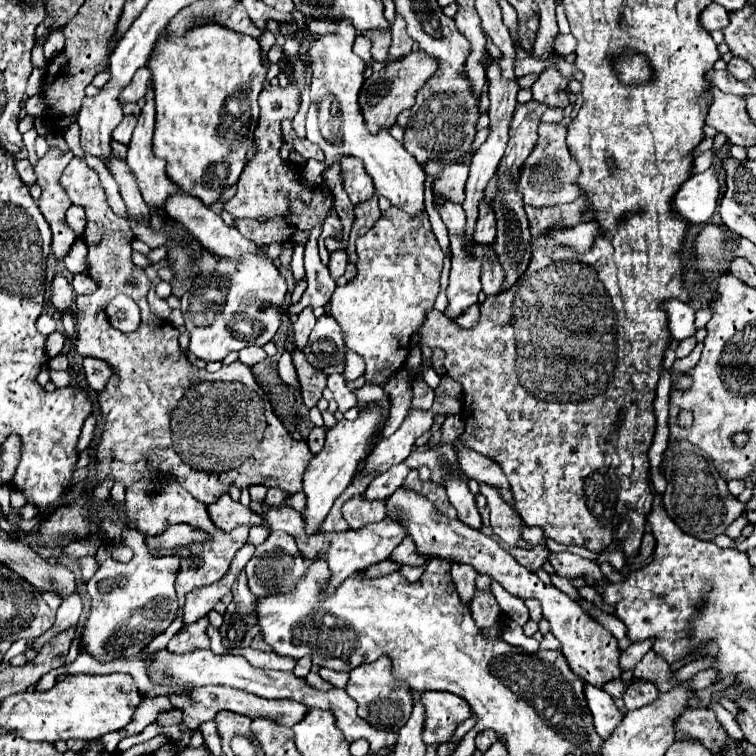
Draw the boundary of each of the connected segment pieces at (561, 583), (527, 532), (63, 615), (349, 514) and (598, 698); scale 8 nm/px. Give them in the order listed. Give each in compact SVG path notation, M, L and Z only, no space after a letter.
M552 574L552 584L558 588L558 590L562 590L562 592L566 592L570 598L580 598L578 596L578 592L576 592L576 588L566 580L566 578L562 578L562 576L558 576L558 574Z
M524 528L522 538L528 544L538 544L538 542L544 542L544 532L542 532L542 528Z
M74 594L74 596L68 596L58 612L56 612L56 622L54 626L50 628L50 632L38 636L38 640L32 640L32 644L28 646L30 650L34 652L40 652L42 644L46 644L46 640L52 640L54 636L58 636L58 632L64 632L66 628L72 628L74 624L78 624L78 618L80 618L80 612L82 612L82 600L80 600L80 594Z
M362 496L350 498L344 504L342 512L344 512L344 520L350 524L350 528L356 528L356 530L368 522L378 522L386 516L386 508L384 508L382 500L368 502Z
M584 684L584 696L594 716L594 728L602 738L606 738L622 720L620 710L614 706L614 700L602 688L594 688L594 684Z

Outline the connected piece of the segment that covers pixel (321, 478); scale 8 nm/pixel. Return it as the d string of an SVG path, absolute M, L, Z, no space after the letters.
M368 402L368 406L360 408L360 414L356 420L338 420L334 426L326 428L326 444L318 456L310 462L304 474L304 494L308 496L306 512L304 512L304 522L306 522L306 532L314 534L318 532L318 526L330 512L334 500L346 490L346 486L352 482L354 472L358 464L368 456L370 440L380 436L380 430L386 426L386 416L382 414L380 402Z

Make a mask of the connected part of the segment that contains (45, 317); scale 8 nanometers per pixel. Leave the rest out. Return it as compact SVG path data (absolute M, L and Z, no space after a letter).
M42 314L40 318L38 318L38 330L42 332L42 334L52 334L52 332L56 332L56 320L50 316L50 314Z

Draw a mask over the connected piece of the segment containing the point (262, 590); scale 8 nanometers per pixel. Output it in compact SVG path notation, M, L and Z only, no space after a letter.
M272 532L266 542L256 546L254 556L246 564L248 574L248 588L254 596L272 596L272 594L286 594L292 592L298 584L298 580L304 576L306 564L298 552L294 536L286 532Z

